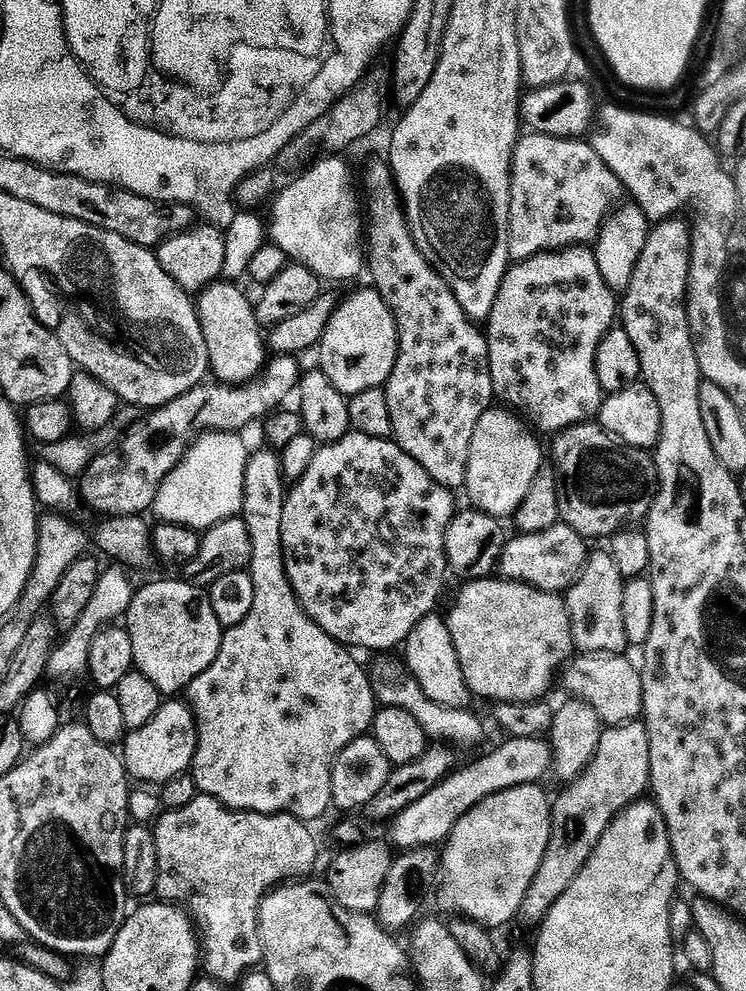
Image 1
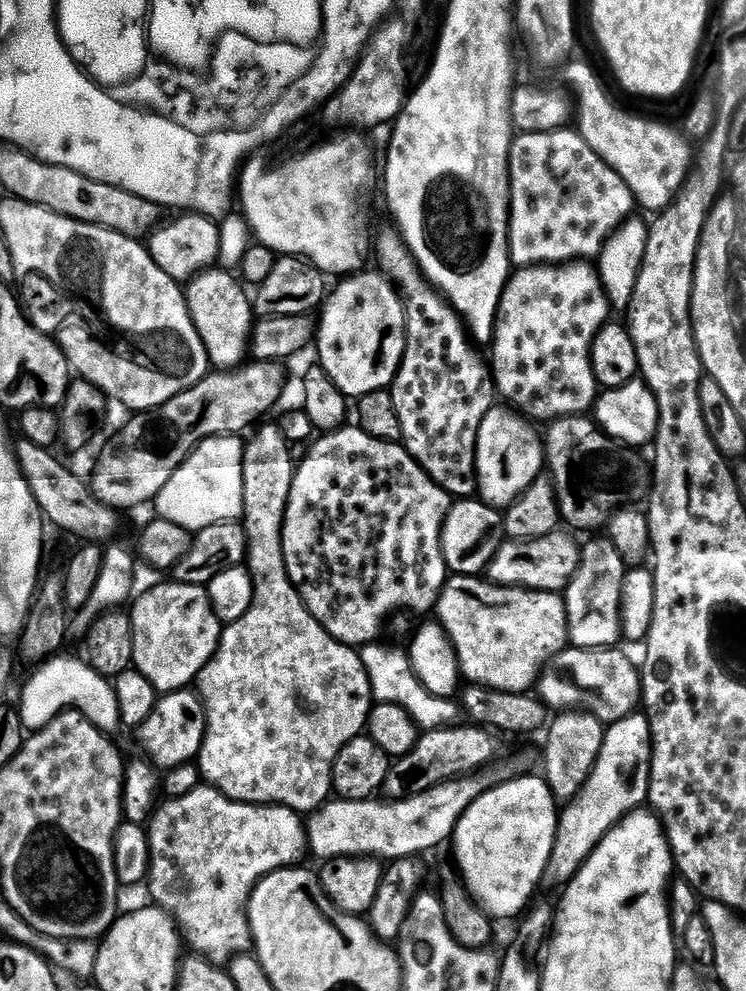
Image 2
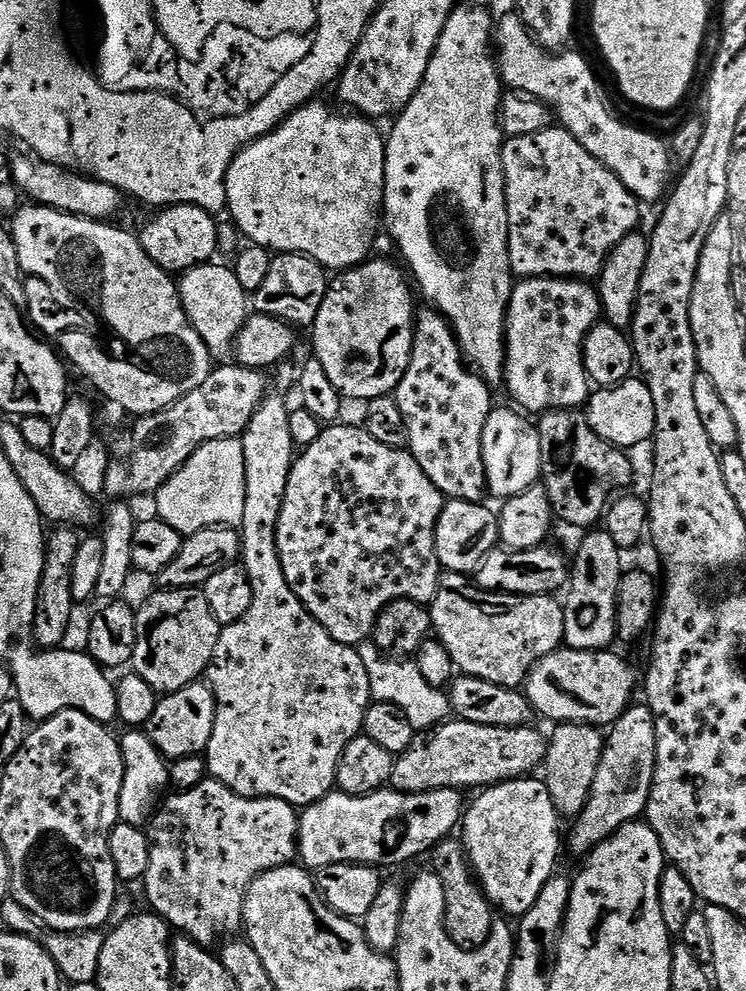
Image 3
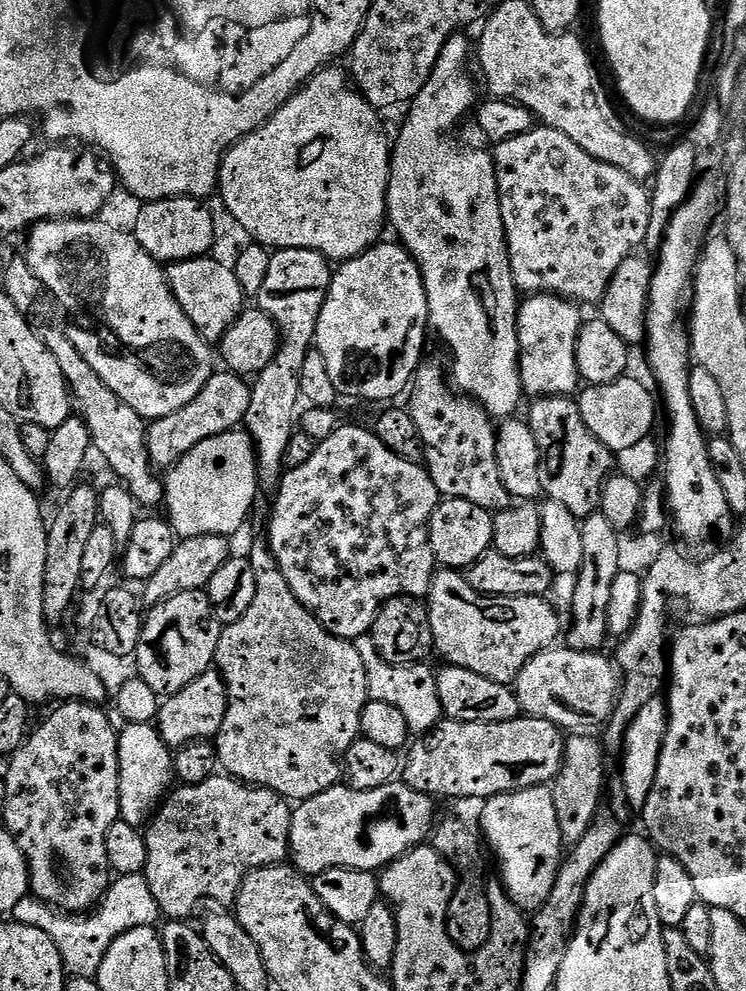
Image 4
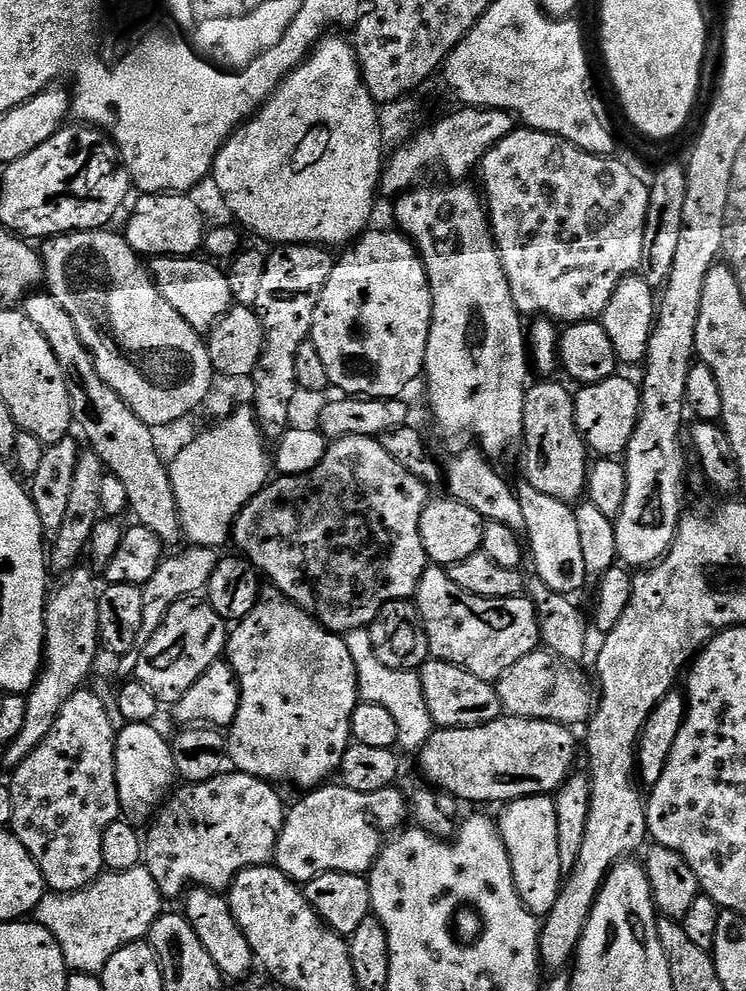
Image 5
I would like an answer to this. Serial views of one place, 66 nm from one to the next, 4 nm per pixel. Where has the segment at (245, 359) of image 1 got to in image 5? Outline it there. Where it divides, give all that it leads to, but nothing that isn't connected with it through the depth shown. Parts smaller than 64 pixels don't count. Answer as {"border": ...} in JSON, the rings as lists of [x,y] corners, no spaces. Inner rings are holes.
{"border":[[[157,256],[151,261],[152,281],[174,310],[195,332],[207,334],[234,307],[227,271],[211,259],[191,256]]]}

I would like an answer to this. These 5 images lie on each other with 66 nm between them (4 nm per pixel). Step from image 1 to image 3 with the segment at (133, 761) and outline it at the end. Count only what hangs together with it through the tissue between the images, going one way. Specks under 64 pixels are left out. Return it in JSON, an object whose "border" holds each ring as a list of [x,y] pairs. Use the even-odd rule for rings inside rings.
{"border":[[[207,683],[188,684],[182,690],[167,693],[157,699],[154,714],[150,714],[146,733],[161,755],[169,761],[180,760],[183,756],[203,753],[210,742],[216,717],[216,699]]]}

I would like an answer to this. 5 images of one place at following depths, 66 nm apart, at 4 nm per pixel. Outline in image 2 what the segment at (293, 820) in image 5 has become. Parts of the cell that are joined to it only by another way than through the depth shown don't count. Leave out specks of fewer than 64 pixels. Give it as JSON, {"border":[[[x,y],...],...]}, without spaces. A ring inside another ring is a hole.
{"border":[[[522,758],[496,763],[465,777],[446,780],[406,800],[378,802],[379,800],[338,798],[329,801],[307,821],[306,831],[311,853],[315,853],[321,860],[336,859],[339,856],[371,856],[388,862],[424,854],[420,852],[430,850],[453,837],[457,822],[478,797],[527,771],[526,762]]]}

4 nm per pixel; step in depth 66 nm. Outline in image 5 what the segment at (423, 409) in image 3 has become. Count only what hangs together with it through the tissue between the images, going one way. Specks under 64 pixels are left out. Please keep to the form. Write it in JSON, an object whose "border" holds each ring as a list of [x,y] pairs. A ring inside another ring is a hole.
{"border":[[[471,446],[465,452],[460,452],[452,461],[443,465],[443,487],[448,487],[447,495],[470,506],[481,515],[485,522],[502,522],[502,526],[510,526],[517,534],[524,534],[527,530],[526,515],[519,505],[517,489],[500,477],[493,461],[485,456],[479,447]]]}

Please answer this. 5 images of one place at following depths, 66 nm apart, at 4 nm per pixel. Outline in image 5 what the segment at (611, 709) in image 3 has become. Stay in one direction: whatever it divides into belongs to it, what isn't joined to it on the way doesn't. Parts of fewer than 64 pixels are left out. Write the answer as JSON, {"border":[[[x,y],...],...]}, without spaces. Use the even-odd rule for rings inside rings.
{"border":[[[548,650],[526,654],[526,658],[514,662],[496,684],[496,692],[509,716],[521,716],[527,720],[555,720],[569,726],[583,725],[591,720],[598,703],[598,692],[569,661],[553,655]]]}

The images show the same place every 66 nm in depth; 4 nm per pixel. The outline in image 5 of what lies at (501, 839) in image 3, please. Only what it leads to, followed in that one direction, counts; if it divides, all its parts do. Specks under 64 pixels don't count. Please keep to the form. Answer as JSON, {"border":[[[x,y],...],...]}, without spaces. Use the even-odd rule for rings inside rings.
{"border":[[[531,796],[514,800],[503,805],[501,816],[498,816],[498,827],[510,858],[510,866],[514,870],[514,882],[524,905],[537,918],[543,918],[554,910],[554,902],[558,902],[562,877],[558,862],[558,814],[556,801],[552,796]]]}

